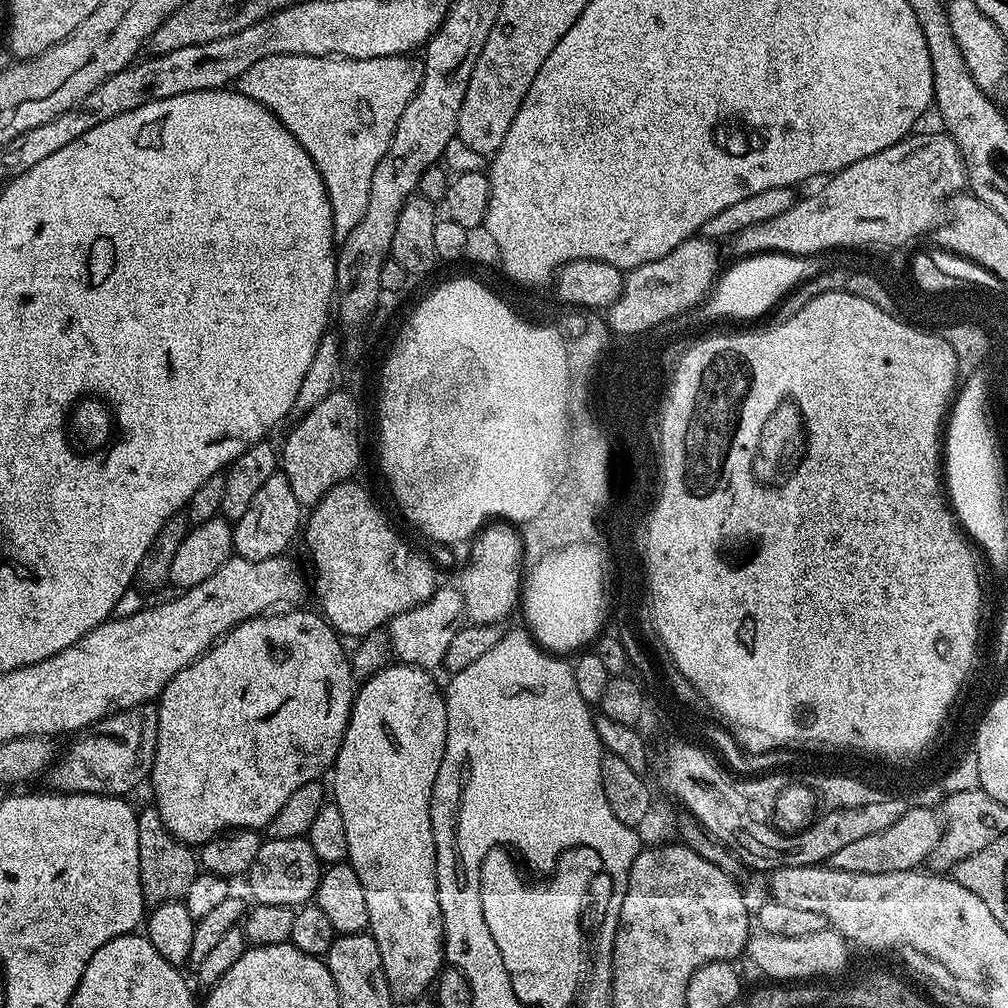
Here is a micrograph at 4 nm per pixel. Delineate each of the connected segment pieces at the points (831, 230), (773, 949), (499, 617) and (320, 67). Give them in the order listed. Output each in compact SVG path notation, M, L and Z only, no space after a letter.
M943 130L909 134L894 146L870 158L862 158L842 171L829 175L815 189L816 198L806 200L799 208L790 206L786 214L769 218L767 222L754 222L747 230L738 230L727 241L726 247L732 258L747 258L761 254L783 254L786 256L815 257L814 249L824 245L851 244L856 241L900 241L913 236L924 228L935 229L945 219L946 205L952 197L963 193L968 182L968 169L964 166L964 156L951 136Z
M829 926L818 930L818 934L805 934L803 938L778 938L765 932L757 931L749 935L746 956L749 956L762 971L776 982L808 982L813 978L824 978L820 976L832 976L845 971L842 962L850 962L849 941L845 940L835 928Z
M492 522L487 525L471 541L471 552L468 563L459 569L460 597L464 600L464 611L467 619L473 624L500 624L511 614L517 611L518 601L521 599L522 561L524 559L523 542L520 533L507 522Z
M286 54L262 58L240 76L238 91L270 109L282 126L286 126L286 130L290 130L290 134L302 142L306 154L310 154L314 166L318 166L326 186L332 211L332 231L337 241L343 242L350 230L362 222L362 214L366 214L366 206L370 202L374 170L390 146L398 118L402 118L402 110L406 110L410 98L414 98L418 90L422 64L419 59L412 59L416 58L408 54L365 60L348 60L344 56Z

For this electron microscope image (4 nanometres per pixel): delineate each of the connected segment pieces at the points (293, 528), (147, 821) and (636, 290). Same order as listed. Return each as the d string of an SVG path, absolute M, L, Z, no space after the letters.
M282 474L266 478L262 482L258 494L250 502L246 514L232 524L232 546L235 555L244 560L265 560L275 556L283 556L289 550L292 539L297 539L302 528L302 505L294 498L294 490L290 490L290 482Z
M155 806L140 808L136 813L138 822L138 858L140 859L140 881L142 882L142 894L144 903L148 906L165 904L171 900L183 900L186 890L190 890L190 882L194 882L198 871L198 856L189 845L183 844L170 830L166 830L166 822L158 814Z
M693 238L670 250L670 254L631 269L625 275L622 294L606 309L617 332L640 338L644 332L667 325L697 307L711 293L721 271L716 248L713 241Z

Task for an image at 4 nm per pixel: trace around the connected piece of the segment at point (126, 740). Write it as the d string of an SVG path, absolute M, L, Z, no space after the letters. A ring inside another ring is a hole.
M140 704L137 708L125 708L123 712L105 716L94 730L85 731L73 740L76 741L65 752L63 749L48 769L47 787L54 792L127 797L127 792L134 791L152 775L158 742L156 704Z

